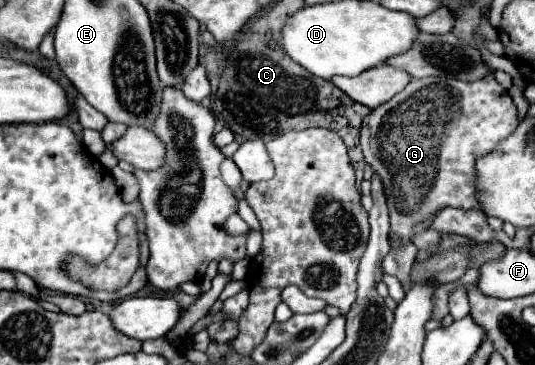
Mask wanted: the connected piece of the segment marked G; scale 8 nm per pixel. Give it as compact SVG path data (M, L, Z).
M493 73L473 83L457 83L455 87L431 89L425 95L431 103L423 103L423 87L413 87L411 81L363 119L361 147L365 161L383 181L391 219L389 243L393 249L407 245L413 235L429 229L437 211L445 207L481 209L475 187L475 163L481 155L489 155L519 125L517 107L509 91L497 83Z

